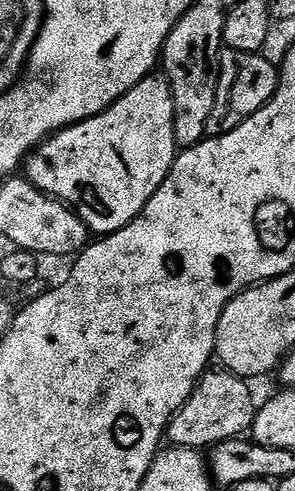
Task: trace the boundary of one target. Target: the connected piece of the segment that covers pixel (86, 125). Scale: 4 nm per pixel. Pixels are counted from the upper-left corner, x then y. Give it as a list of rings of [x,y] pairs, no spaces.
[[[152,76],[125,92],[105,112],[50,135],[31,151],[25,177],[38,190],[66,202],[92,235],[102,236],[125,228],[143,211],[176,157],[171,83],[166,77]]]

